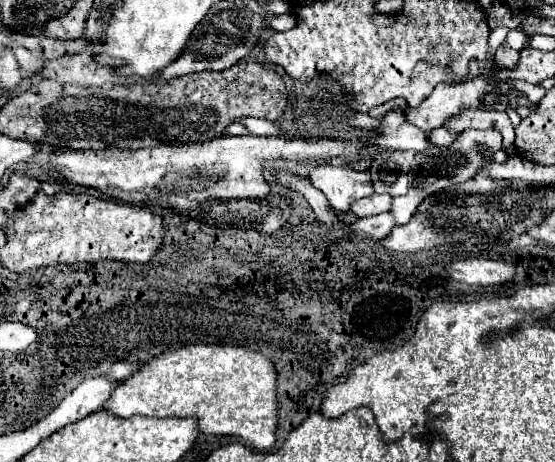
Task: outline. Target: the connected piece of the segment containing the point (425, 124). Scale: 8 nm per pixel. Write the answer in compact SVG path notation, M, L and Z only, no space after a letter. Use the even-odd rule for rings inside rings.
M480 77L476 79L470 79L466 83L460 83L460 85L448 85L448 83L438 83L432 91L430 97L426 97L426 101L422 101L420 107L414 107L414 109L408 109L404 115L406 115L406 121L412 123L414 127L430 133L432 129L436 127L442 127L446 125L446 119L450 119L450 115L458 115L458 111L464 111L464 109L494 109L494 111L504 111L508 105L510 105L510 91L514 87L510 83L488 83Z

